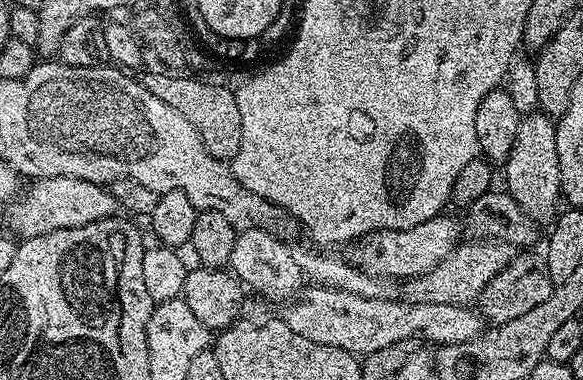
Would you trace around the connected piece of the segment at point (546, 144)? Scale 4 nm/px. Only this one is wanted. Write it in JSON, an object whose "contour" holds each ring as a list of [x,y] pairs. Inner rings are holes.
{"contour":[[[536,111],[520,116],[517,139],[513,143],[509,159],[505,162],[505,169],[506,192],[510,193],[513,199],[517,199],[517,203],[530,217],[551,219],[556,216],[561,205],[561,171],[557,163],[555,121],[546,113]]]}

